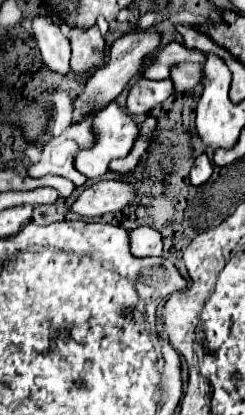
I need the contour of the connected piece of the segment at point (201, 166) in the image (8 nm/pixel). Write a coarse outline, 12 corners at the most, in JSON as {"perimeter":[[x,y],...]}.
{"perimeter":[[208,155],[196,157],[188,179],[202,185],[212,175]]}

